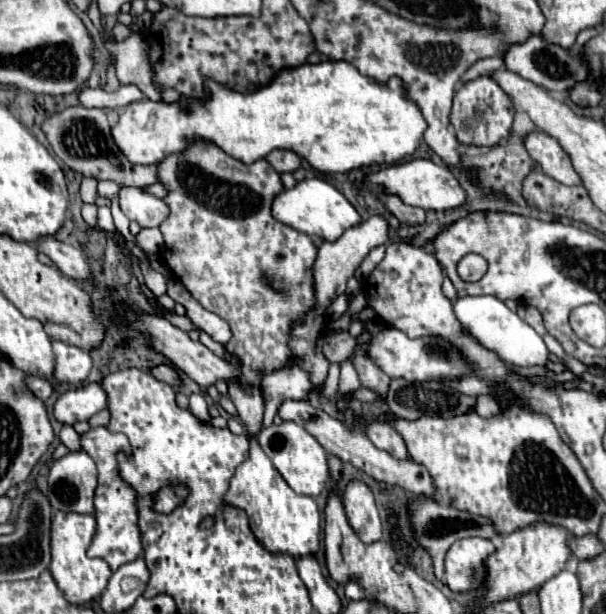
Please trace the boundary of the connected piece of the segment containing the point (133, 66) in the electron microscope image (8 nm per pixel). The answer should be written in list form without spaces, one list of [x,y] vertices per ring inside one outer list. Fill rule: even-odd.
[[[136,33],[122,43],[112,43],[110,53],[116,57],[116,75],[120,83],[138,85],[152,101],[160,101],[160,93],[152,85],[152,69],[148,61],[148,43]]]

